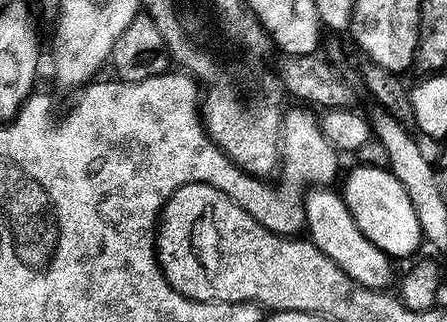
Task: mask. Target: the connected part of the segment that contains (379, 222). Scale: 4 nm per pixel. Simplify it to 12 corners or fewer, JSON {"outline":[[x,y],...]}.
{"outline":[[355,165],[341,194],[357,229],[392,260],[424,242],[390,170]]}

